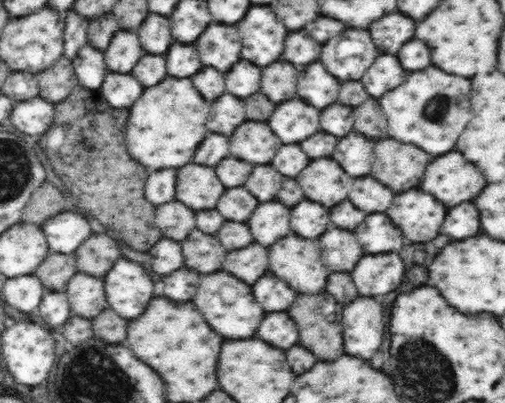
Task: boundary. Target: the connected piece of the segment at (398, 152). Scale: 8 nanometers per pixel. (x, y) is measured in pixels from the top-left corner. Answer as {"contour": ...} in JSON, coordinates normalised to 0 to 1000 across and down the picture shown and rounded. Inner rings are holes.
{"contour":[[[762,345],[743,360],[743,400],[735,434],[762,454],[762,464],[794,479],[826,464],[842,434],[846,404],[861,390],[842,385],[830,365],[786,355],[782,345]]]}

